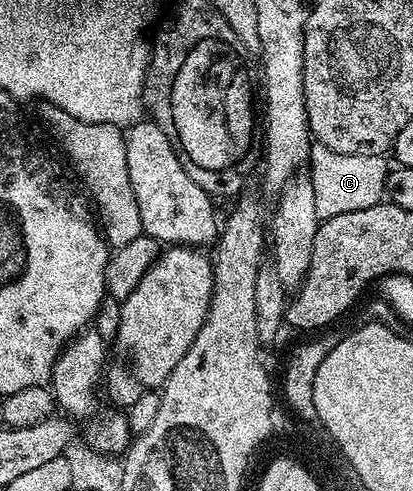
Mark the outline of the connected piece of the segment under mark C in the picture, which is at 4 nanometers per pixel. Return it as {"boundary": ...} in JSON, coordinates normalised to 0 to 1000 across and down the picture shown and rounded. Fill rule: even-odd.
{"boundary":[[[760,289],[748,322],[746,360],[758,373],[760,422],[775,448],[806,438],[835,436],[850,428],[920,415],[935,399],[942,334],[925,314],[913,318],[864,316],[806,308],[785,293]]]}

